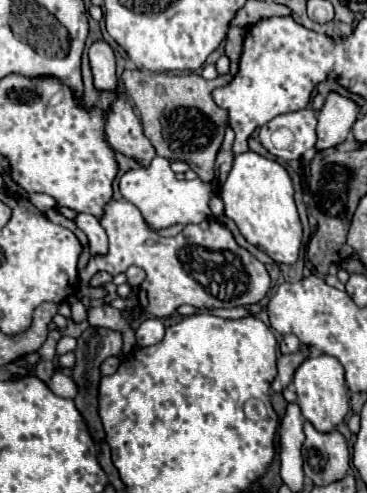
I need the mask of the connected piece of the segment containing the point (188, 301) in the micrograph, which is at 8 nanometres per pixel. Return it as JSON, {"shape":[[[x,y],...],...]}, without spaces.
{"shape":[[[111,199],[101,215],[101,225],[109,235],[109,251],[89,259],[87,267],[79,273],[81,285],[89,285],[89,279],[99,271],[119,275],[125,273],[127,267],[137,265],[145,271],[145,281],[139,287],[139,305],[145,313],[159,319],[173,315],[179,305],[221,309],[259,303],[271,287],[265,265],[249,251],[239,247],[233,235],[217,219],[187,225],[177,237],[159,237],[145,225],[139,209],[133,203],[125,199]]]}

